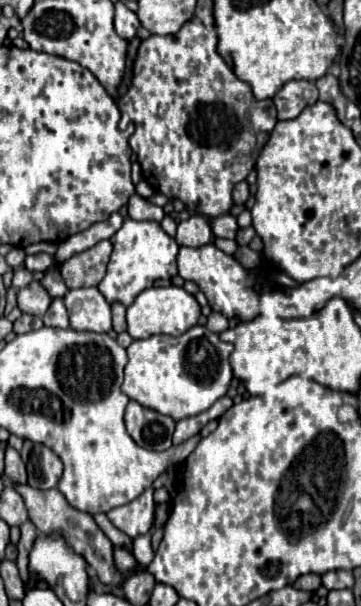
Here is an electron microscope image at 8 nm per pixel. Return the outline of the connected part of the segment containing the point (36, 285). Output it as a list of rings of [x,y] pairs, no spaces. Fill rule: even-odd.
[[[34,280],[26,288],[18,290],[18,308],[26,314],[44,316],[50,302],[52,302],[52,298],[48,296],[48,292],[44,290],[44,286],[38,280]]]

